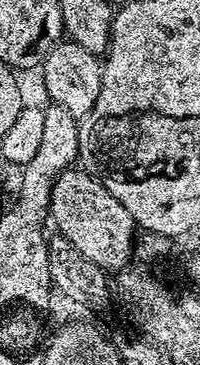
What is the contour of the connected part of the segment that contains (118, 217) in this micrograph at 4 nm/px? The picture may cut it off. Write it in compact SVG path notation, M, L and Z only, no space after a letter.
M71 168L61 174L50 193L49 217L54 218L63 239L81 252L92 264L114 272L131 261L136 223L130 213L94 178L81 168Z

